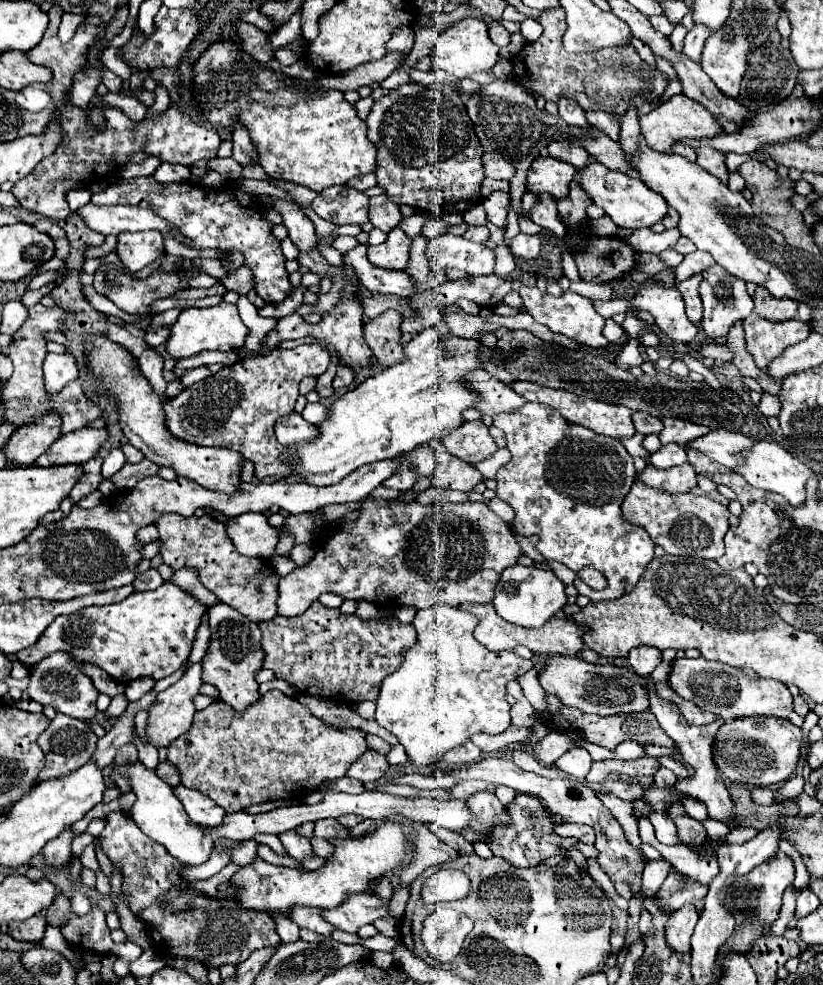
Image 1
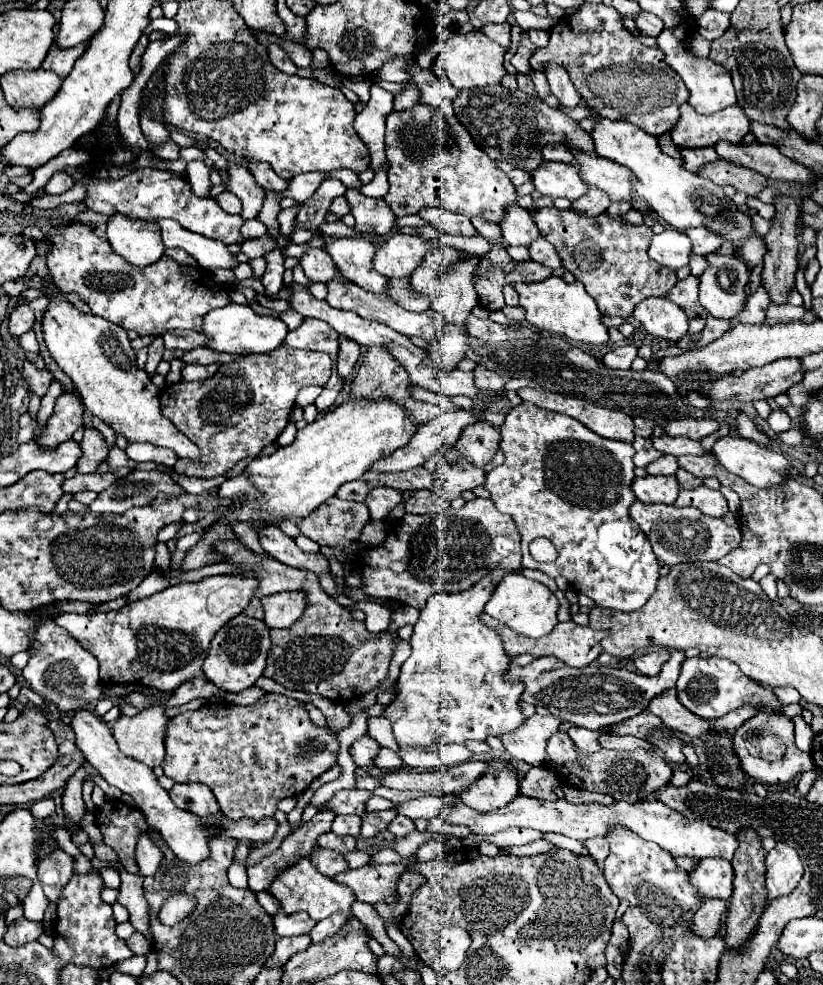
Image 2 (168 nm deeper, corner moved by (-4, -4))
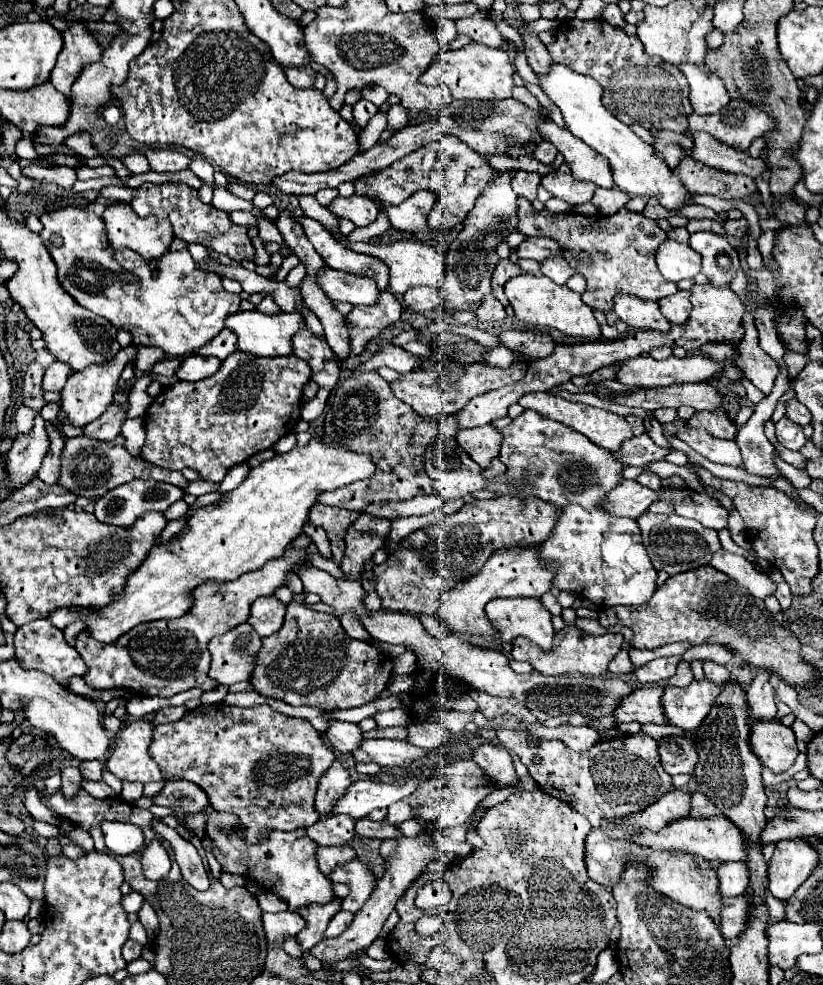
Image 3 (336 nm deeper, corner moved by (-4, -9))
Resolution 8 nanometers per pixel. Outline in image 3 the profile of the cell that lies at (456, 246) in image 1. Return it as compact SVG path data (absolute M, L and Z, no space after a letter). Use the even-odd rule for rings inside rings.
M416 286L404 294L404 302L419 313L434 310L438 298L440 298L439 290L429 286Z

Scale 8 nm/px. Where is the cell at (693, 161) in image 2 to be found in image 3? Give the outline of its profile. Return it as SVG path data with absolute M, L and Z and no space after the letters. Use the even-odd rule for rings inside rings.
M662 130L662 132L654 132L656 136L656 144L654 144L654 150L668 162L668 166L674 170L676 164L684 158L690 156L690 150L692 150L692 144L688 140L686 134L680 134L680 132L668 132L668 130Z

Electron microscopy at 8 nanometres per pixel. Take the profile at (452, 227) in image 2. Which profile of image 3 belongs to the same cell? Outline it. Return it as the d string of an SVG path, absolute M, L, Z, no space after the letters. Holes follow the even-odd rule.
M426 190L412 194L400 206L390 206L384 210L386 210L392 226L398 230L412 232L412 234L424 234L424 232L432 230L428 226L428 214L432 210L432 194Z

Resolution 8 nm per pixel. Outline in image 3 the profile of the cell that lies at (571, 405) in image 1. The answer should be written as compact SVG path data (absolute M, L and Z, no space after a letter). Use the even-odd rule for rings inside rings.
M534 392L534 394L528 394L528 396L522 396L520 402L518 402L522 408L526 410L534 410L546 418L552 418L556 422L562 422L570 428L576 428L578 432L582 432L584 436L588 436L594 444L600 444L602 448L606 450L620 450L620 444L628 438L632 438L632 428L630 424L614 414L614 412L608 412L608 410L602 410L602 408L594 408L594 406L588 406L588 404L580 404L580 402L570 402L570 400L564 400L560 396L554 396L550 392Z

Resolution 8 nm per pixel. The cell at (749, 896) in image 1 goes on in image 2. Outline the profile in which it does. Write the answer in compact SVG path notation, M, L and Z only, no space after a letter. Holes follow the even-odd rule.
M778 841L766 857L766 887L768 899L778 895L788 895L796 889L796 883L802 875L802 861L796 849Z

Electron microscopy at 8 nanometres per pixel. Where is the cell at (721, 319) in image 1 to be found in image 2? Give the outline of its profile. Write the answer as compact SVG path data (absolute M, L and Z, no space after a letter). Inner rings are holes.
M708 253L706 261L708 267L700 277L700 303L710 315L732 319L746 305L744 285L748 283L748 269L730 255Z

